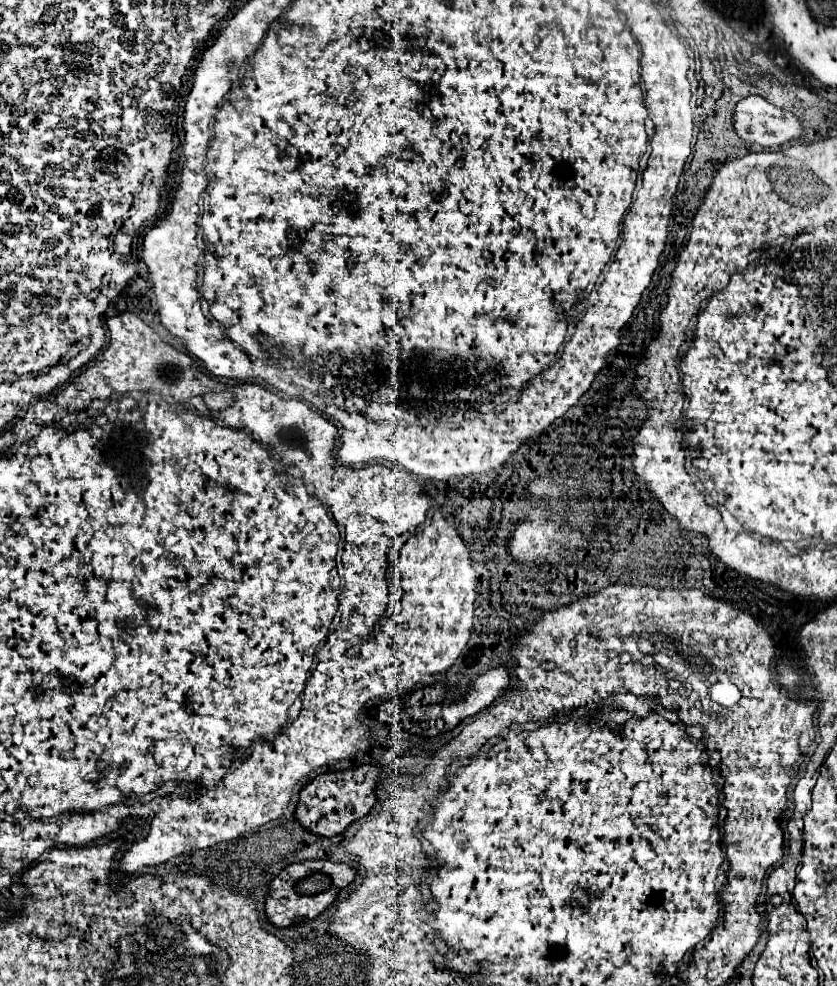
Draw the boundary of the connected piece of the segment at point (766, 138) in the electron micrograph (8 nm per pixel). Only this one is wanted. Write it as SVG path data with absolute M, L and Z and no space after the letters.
M750 95L734 109L734 129L750 143L762 147L780 147L806 135L804 121L790 111L768 103L764 97Z

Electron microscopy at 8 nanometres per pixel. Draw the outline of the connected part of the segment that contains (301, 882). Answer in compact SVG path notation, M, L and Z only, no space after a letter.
M312 859L288 865L270 887L266 895L266 915L278 927L290 927L302 923L304 919L316 919L324 913L340 895L344 887L356 881L356 871L346 863L334 863L328 859Z

